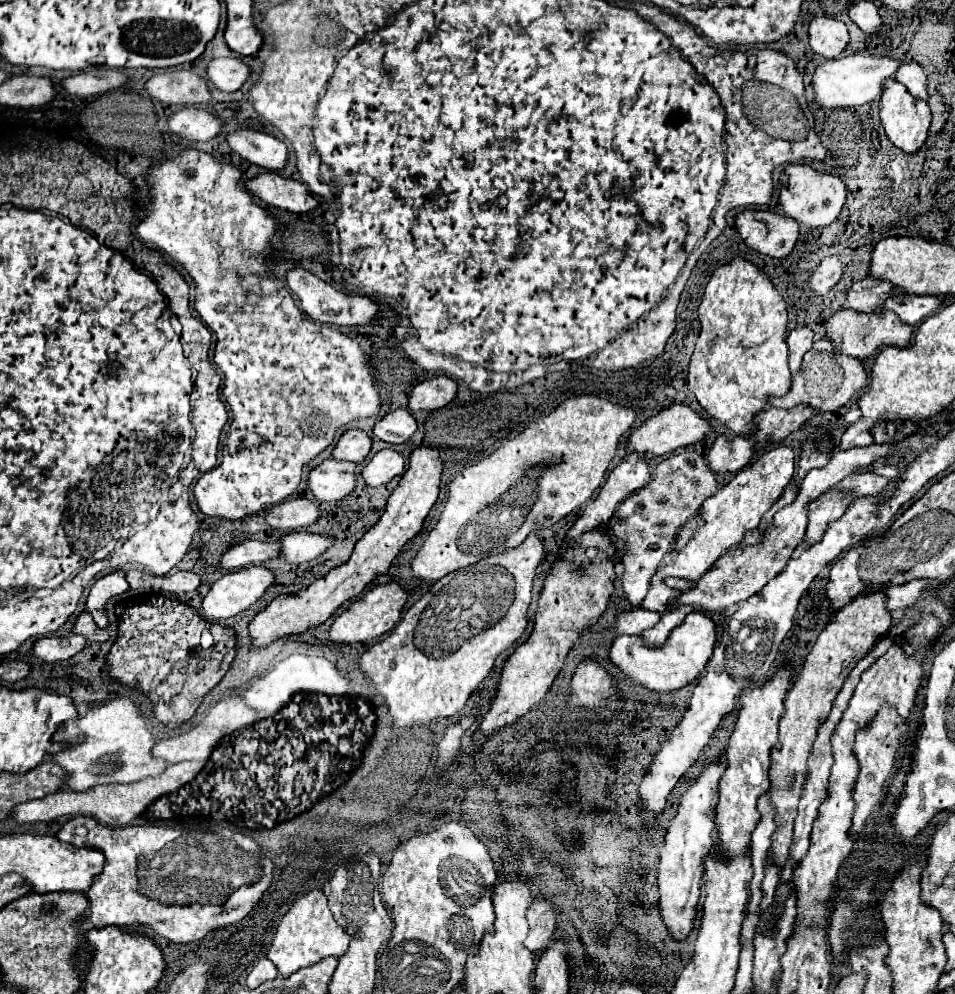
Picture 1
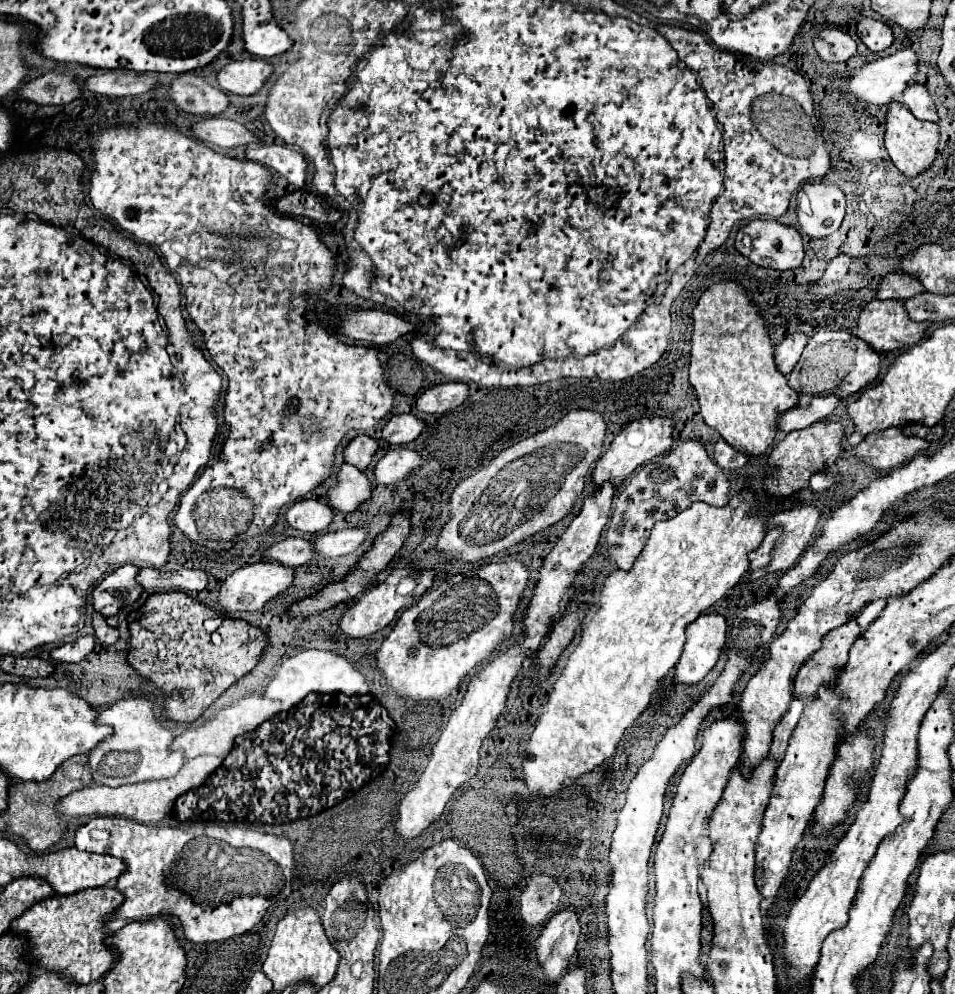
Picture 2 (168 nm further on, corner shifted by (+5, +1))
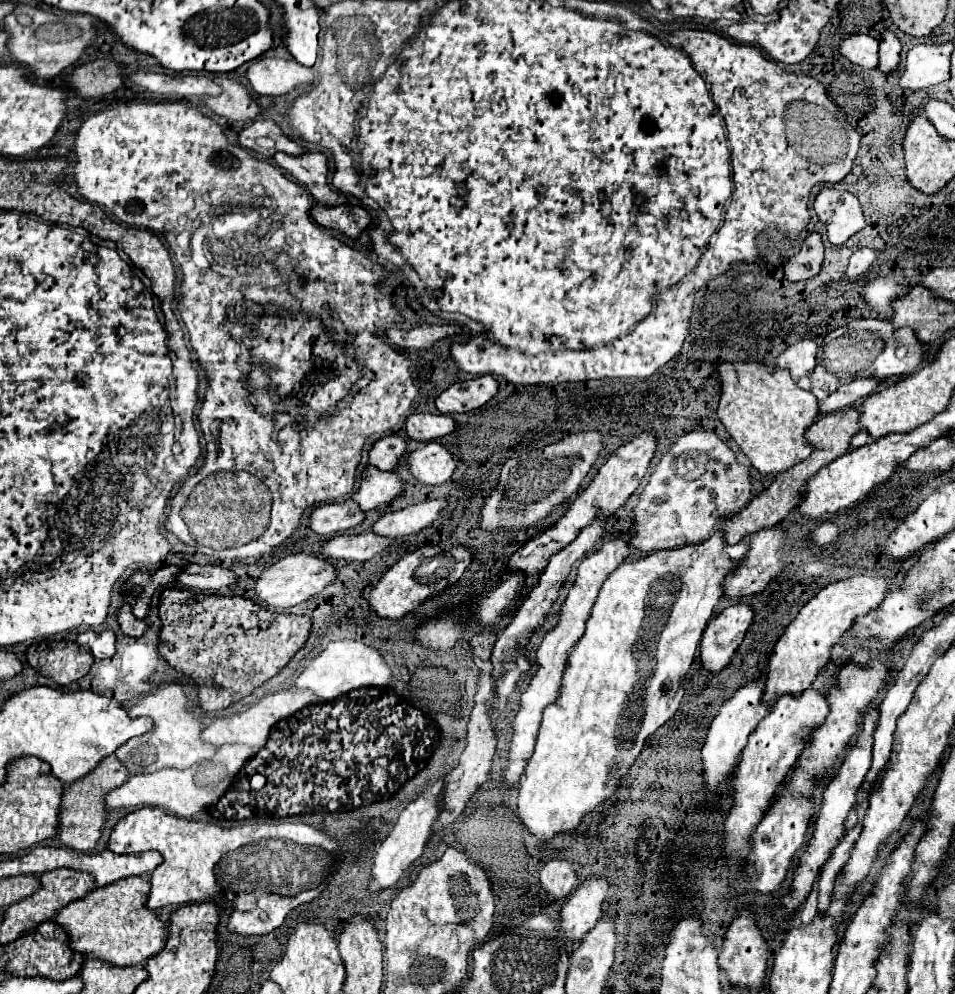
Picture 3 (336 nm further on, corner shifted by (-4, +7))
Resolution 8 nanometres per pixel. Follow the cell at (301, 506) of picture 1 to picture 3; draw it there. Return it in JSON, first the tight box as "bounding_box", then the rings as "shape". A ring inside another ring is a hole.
{"bounding_box":[310,499,364,537],"shape":[[[350,499],[342,503],[322,503],[310,513],[310,529],[314,533],[330,537],[356,527],[358,523],[362,523],[362,519],[364,513]]]}

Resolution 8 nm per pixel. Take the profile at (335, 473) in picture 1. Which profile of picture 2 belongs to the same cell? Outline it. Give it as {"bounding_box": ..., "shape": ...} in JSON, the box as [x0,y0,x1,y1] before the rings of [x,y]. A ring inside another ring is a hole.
{"bounding_box":[329,465,371,513],"shape":[[[343,465],[339,471],[339,483],[329,489],[329,503],[333,509],[343,513],[357,511],[365,501],[371,499],[371,481],[353,465]]]}

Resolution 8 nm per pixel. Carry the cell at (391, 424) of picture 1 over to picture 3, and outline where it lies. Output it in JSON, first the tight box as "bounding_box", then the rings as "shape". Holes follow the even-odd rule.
{"bounding_box":[406,413,454,441],"shape":[[[414,413],[406,417],[406,435],[414,441],[430,441],[454,431],[454,419],[448,415]]]}

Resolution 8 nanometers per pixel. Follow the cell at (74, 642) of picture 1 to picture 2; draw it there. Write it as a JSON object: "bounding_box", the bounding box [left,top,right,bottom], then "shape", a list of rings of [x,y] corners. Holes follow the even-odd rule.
{"bounding_box":[51,637,95,663],"shape":[[[81,637],[73,643],[53,649],[51,659],[61,661],[61,663],[79,663],[93,651],[93,645],[95,645],[95,637]]]}

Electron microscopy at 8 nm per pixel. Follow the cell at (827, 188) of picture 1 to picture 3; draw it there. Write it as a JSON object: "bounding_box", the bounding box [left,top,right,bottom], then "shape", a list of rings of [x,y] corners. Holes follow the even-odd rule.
{"bounding_box":[814,187,866,245],"shape":[[[824,187],[814,199],[814,213],[824,223],[832,245],[846,243],[866,223],[858,199],[848,191]]]}

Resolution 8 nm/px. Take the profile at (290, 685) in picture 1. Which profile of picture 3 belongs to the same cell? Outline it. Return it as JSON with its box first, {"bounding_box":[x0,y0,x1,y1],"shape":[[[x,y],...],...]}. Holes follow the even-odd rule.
{"bounding_box":[296,641,392,701],"shape":[[[334,641],[302,669],[302,673],[296,677],[296,687],[310,689],[316,697],[326,701],[326,699],[336,699],[348,693],[350,689],[364,687],[364,685],[386,687],[390,685],[390,679],[392,673],[376,649],[366,647],[364,643],[358,641]]]}

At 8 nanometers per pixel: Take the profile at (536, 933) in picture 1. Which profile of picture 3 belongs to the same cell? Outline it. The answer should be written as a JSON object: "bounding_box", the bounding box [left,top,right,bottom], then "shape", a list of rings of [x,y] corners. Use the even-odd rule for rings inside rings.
{"bounding_box":[540,859,576,899],"shape":[[[554,859],[540,871],[540,885],[550,899],[564,899],[576,885],[576,873],[564,859]]]}

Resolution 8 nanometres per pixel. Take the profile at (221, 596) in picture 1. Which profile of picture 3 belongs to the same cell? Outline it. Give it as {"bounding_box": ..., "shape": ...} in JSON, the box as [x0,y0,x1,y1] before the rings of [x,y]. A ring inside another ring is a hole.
{"bounding_box":[254,553,336,609],"shape":[[[296,553],[296,555],[286,555],[274,565],[270,565],[262,573],[262,577],[254,581],[254,591],[262,603],[268,603],[268,607],[288,609],[320,593],[328,583],[334,581],[334,577],[336,577],[336,571],[330,565],[330,561],[318,559],[314,555],[306,555],[306,553]]]}

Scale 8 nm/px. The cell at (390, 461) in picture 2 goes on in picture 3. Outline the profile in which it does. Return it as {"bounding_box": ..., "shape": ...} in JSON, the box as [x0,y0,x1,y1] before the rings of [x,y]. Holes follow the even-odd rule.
{"bounding_box":[408,443,456,485],"shape":[[[426,443],[420,449],[408,453],[408,471],[424,485],[440,485],[450,479],[456,463],[446,447],[440,443]]]}

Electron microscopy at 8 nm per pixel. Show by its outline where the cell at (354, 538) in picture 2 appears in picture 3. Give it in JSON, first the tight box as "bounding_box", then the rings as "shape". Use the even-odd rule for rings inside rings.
{"bounding_box":[372,499,446,537],"shape":[[[436,499],[436,501],[428,501],[428,503],[418,503],[400,511],[392,511],[382,515],[374,525],[372,525],[372,533],[380,535],[380,537],[402,537],[402,535],[410,535],[416,533],[424,527],[428,527],[436,515],[446,507],[446,499]]]}

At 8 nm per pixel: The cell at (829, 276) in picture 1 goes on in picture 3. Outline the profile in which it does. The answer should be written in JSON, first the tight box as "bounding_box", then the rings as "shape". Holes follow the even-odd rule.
{"bounding_box":[848,249,878,277],"shape":[[[858,249],[852,257],[850,257],[850,265],[848,265],[848,277],[858,277],[860,273],[864,273],[874,261],[876,261],[878,253],[872,249]]]}

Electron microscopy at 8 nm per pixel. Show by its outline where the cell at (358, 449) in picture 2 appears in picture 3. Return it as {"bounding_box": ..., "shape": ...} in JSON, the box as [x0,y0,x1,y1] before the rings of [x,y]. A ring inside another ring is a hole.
{"bounding_box":[368,435,406,471],"shape":[[[388,435],[388,437],[378,439],[372,445],[372,449],[368,453],[368,461],[370,461],[370,465],[378,467],[380,471],[392,471],[404,451],[406,451],[406,441],[398,435]]]}

